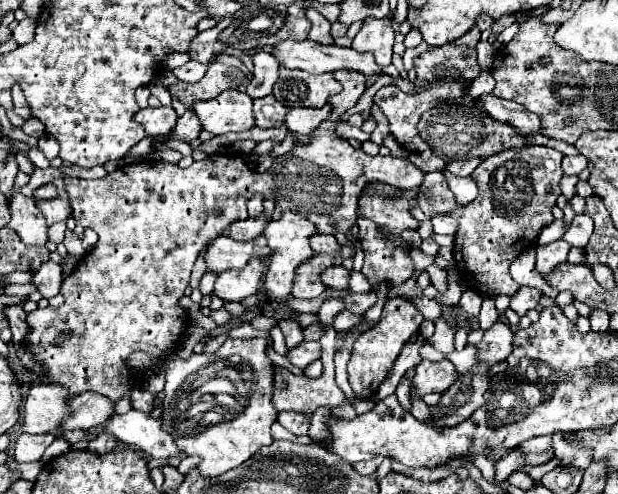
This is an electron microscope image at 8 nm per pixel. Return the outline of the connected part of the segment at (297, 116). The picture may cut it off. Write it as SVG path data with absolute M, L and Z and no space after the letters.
M325 104L321 110L315 108L289 108L287 112L287 128L295 134L311 134L321 122L325 122L331 114L333 106Z

